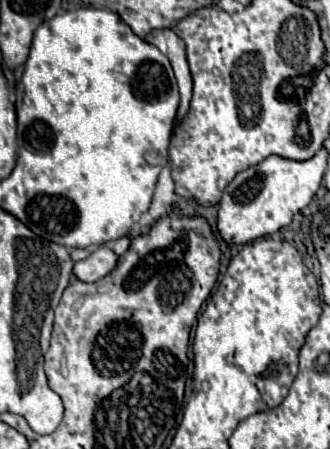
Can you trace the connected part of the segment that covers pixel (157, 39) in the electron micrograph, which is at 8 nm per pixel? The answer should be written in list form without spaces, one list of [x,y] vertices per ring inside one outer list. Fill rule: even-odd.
[[[152,30],[146,40],[150,44],[154,44],[162,54],[166,54],[172,62],[176,80],[178,80],[178,88],[180,88],[180,108],[178,108],[178,118],[174,122],[174,126],[178,126],[184,120],[184,114],[188,112],[190,106],[190,98],[192,98],[192,76],[190,76],[190,68],[188,68],[188,60],[186,60],[186,46],[184,40],[178,38],[172,30]]]

